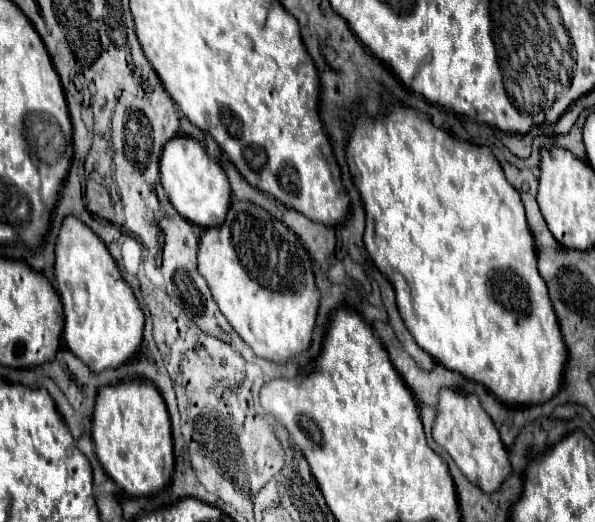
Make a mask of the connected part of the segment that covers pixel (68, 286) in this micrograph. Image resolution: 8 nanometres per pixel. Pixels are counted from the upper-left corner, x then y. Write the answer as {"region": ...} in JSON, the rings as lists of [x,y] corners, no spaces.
{"region":[[[68,215],[56,239],[56,287],[64,303],[64,341],[92,371],[116,369],[132,359],[144,337],[144,313],[104,241],[80,219]]]}

